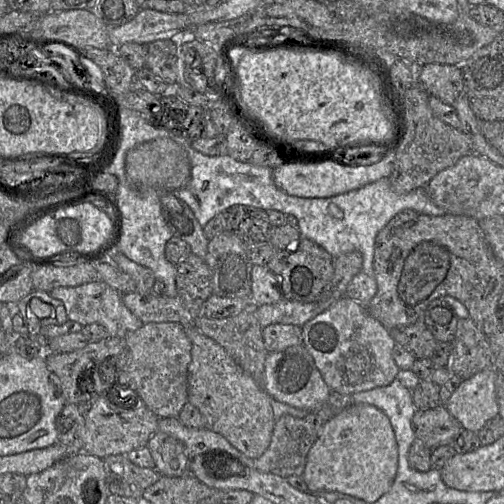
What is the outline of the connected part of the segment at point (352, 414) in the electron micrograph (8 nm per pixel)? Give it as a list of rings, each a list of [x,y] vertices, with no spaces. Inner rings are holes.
[[[368,404],[350,405],[327,421],[310,449],[302,478],[310,493],[338,492],[374,503],[392,487],[398,446],[388,416]]]

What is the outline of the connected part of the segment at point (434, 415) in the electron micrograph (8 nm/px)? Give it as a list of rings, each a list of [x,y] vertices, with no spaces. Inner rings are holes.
[[[444,405],[428,410],[417,410],[412,418],[416,440],[430,450],[451,445],[464,429]]]

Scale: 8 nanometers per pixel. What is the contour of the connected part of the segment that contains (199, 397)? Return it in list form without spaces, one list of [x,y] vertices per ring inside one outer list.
[[[194,325],[184,326],[191,342],[191,362],[188,367],[188,403],[195,406],[205,419],[205,425],[222,435],[234,448],[248,458],[259,458],[268,448],[275,415],[271,397],[230,357],[225,349],[205,336]]]

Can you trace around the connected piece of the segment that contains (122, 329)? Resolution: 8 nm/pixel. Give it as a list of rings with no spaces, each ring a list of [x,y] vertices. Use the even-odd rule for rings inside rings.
[[[99,279],[75,287],[57,287],[49,294],[64,304],[68,320],[82,326],[100,324],[106,328],[110,337],[124,338],[143,325],[143,322],[125,306],[123,295]]]

